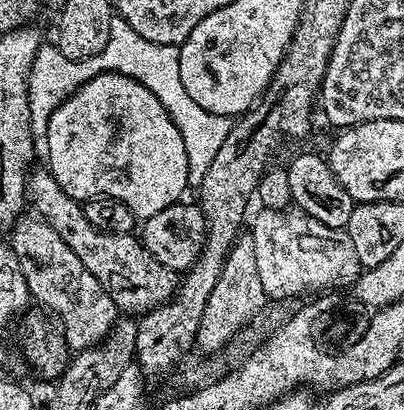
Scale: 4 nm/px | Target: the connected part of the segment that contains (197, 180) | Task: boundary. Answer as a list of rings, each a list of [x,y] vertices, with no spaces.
[[[120,17],[111,21],[111,33],[107,45],[98,55],[86,59],[72,59],[63,57],[56,45],[42,45],[37,50],[35,61],[29,70],[29,100],[31,101],[31,129],[34,136],[43,137],[47,133],[47,125],[60,103],[65,102],[70,95],[74,95],[87,81],[105,71],[116,71],[118,75],[126,75],[141,83],[159,97],[159,105],[167,109],[171,121],[179,129],[183,137],[183,149],[187,149],[187,165],[189,166],[189,182],[200,185],[203,173],[211,166],[215,153],[219,153],[223,140],[233,128],[234,120],[228,115],[211,113],[203,109],[191,98],[183,85],[183,76],[179,73],[180,50],[171,45],[159,45],[155,41],[147,41],[147,37],[139,37],[131,25]]]

